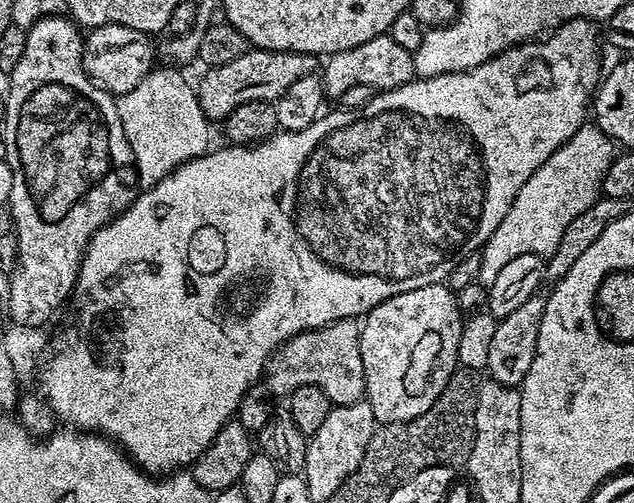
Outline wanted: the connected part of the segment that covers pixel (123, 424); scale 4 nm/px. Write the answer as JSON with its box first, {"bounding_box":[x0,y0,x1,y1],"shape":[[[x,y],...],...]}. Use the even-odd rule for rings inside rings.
{"bounding_box":[43,19,603,477],"shape":[[[572,19],[570,23],[562,23],[552,34],[545,37],[550,37],[550,39],[542,38],[540,41],[519,43],[515,47],[508,47],[506,51],[499,53],[491,61],[487,61],[483,65],[479,65],[470,71],[443,73],[442,75],[427,77],[426,79],[414,77],[410,83],[378,90],[376,94],[374,94],[373,99],[367,101],[367,105],[363,105],[362,107],[350,107],[348,109],[340,109],[341,111],[326,110],[315,122],[311,125],[307,125],[307,129],[303,129],[302,131],[281,131],[256,145],[224,145],[225,147],[219,148],[218,151],[216,151],[216,149],[210,150],[197,159],[192,159],[183,165],[179,165],[170,175],[163,177],[163,181],[154,183],[151,187],[144,188],[144,190],[138,194],[137,198],[134,199],[133,204],[129,206],[123,214],[116,216],[112,221],[106,223],[104,227],[98,229],[93,235],[93,238],[89,240],[89,245],[85,249],[85,255],[81,258],[81,268],[77,270],[77,283],[73,286],[73,294],[71,296],[71,300],[76,304],[78,315],[76,315],[75,319],[78,320],[78,322],[72,322],[72,330],[65,331],[65,333],[61,335],[61,339],[57,341],[57,356],[54,356],[53,363],[50,363],[49,371],[46,371],[46,390],[43,394],[43,398],[48,403],[53,414],[62,424],[63,422],[70,423],[70,425],[73,426],[70,428],[76,429],[78,432],[96,433],[114,440],[117,446],[120,447],[146,475],[164,477],[170,473],[176,473],[188,468],[204,453],[207,449],[207,445],[211,445],[211,441],[215,441],[219,429],[223,429],[223,425],[230,422],[230,420],[236,416],[239,401],[247,393],[247,389],[251,389],[254,383],[258,382],[258,380],[264,376],[265,363],[272,357],[273,352],[276,351],[277,348],[282,347],[288,339],[304,331],[313,331],[317,327],[325,327],[328,323],[334,323],[340,319],[357,319],[358,317],[364,317],[368,315],[371,309],[375,309],[375,305],[379,305],[399,293],[407,293],[411,289],[423,289],[423,285],[431,285],[432,283],[445,283],[450,273],[455,269],[455,265],[459,265],[459,261],[463,261],[463,257],[480,252],[486,241],[491,237],[491,233],[495,233],[499,221],[503,221],[507,209],[511,209],[511,205],[515,201],[519,189],[527,181],[527,177],[531,177],[531,173],[535,173],[535,169],[539,169],[539,165],[543,165],[579,130],[579,128],[585,126],[587,116],[591,111],[591,100],[603,78],[603,67],[601,71],[601,51],[597,48],[597,31],[593,27],[596,26],[594,26],[590,20]],[[305,149],[309,149],[311,155],[313,155],[313,169],[311,169],[311,171],[305,171],[305,177],[315,175],[313,179],[317,179],[319,185],[289,185],[289,175],[293,177],[295,163],[301,159],[301,155],[305,153]]]}

